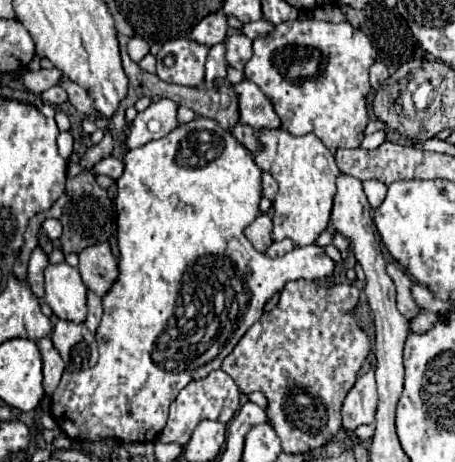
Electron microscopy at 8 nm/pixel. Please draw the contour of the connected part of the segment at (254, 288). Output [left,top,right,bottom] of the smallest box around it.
[52,117,334,443]

